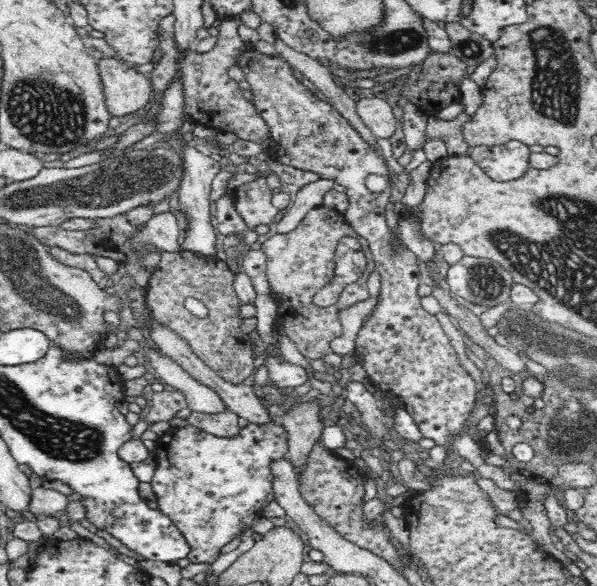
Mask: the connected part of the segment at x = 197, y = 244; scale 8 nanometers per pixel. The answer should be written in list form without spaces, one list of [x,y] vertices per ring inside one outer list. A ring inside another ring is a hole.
[[[185,141],[183,143],[182,154],[182,181],[179,189],[176,191],[178,203],[180,203],[180,212],[186,218],[186,229],[184,230],[183,241],[180,244],[182,250],[191,251],[196,255],[205,255],[211,258],[216,256],[217,244],[216,233],[210,222],[213,213],[210,211],[210,186],[214,177],[220,173],[222,166],[212,158],[206,158],[197,149],[194,149]]]

